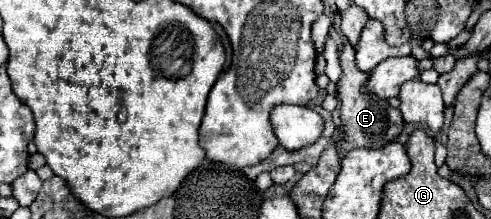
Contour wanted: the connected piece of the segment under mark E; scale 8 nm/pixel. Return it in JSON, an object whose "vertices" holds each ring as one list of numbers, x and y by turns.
{"vertices":[[344,44,340,54,344,76,338,82,338,98,340,98,340,110,342,110,340,126,344,128,344,134,342,134,344,144,338,148,340,156,350,152,352,148,382,148,384,144,392,142,402,132,402,126,404,126,400,112,392,108,388,100,380,100,378,96,368,96,368,92,364,92,364,84,368,82,368,76,356,68,354,54,356,54,354,46]]}

